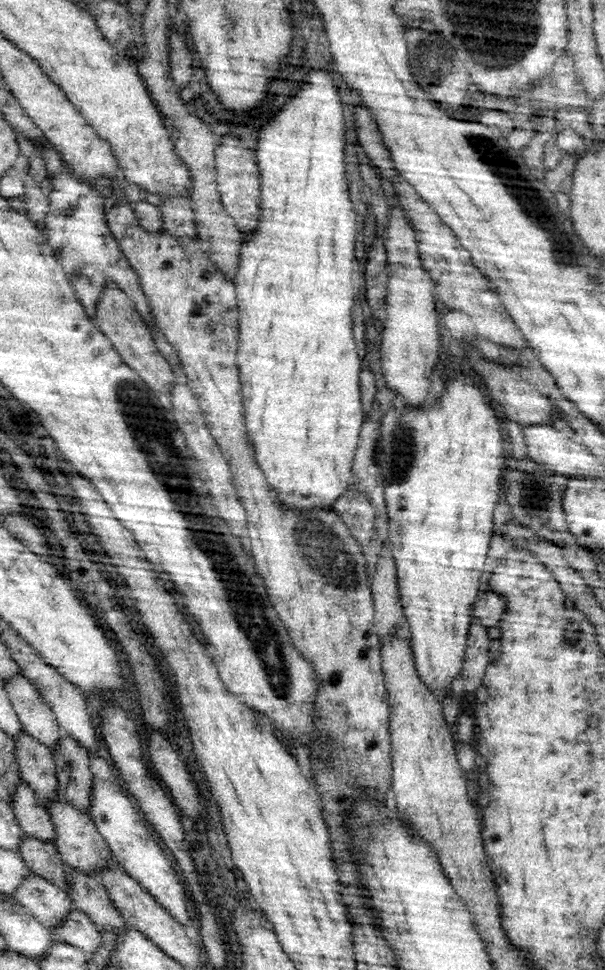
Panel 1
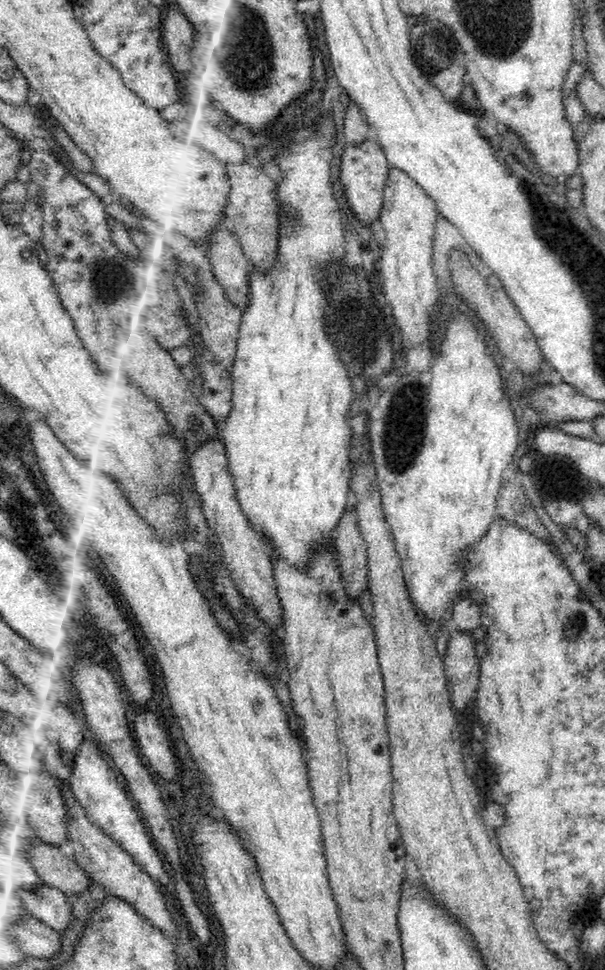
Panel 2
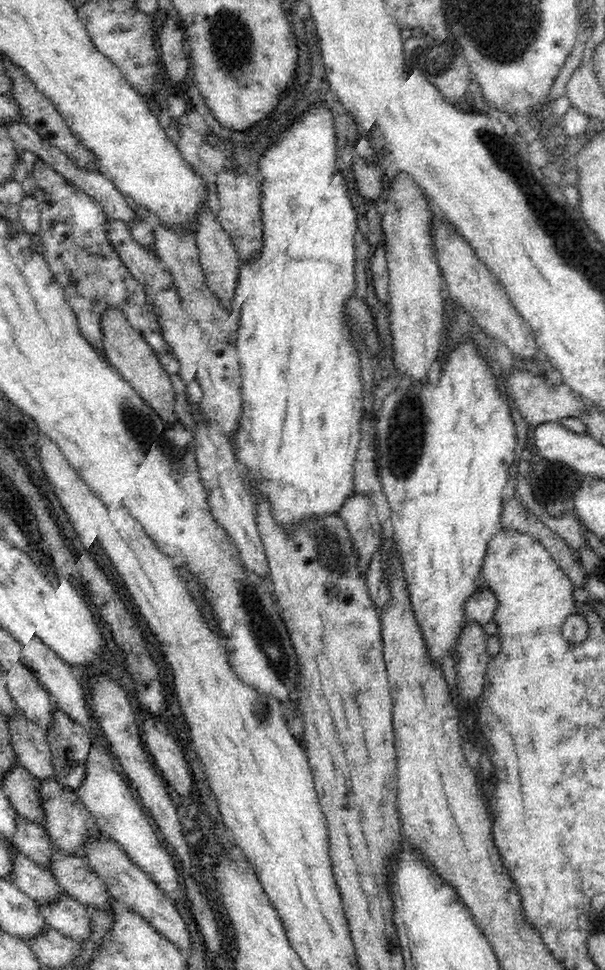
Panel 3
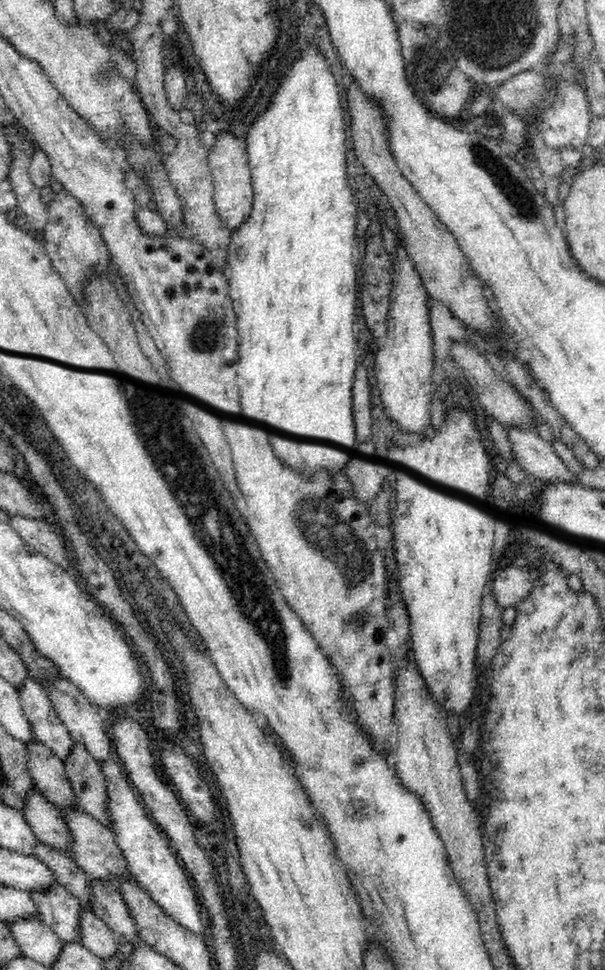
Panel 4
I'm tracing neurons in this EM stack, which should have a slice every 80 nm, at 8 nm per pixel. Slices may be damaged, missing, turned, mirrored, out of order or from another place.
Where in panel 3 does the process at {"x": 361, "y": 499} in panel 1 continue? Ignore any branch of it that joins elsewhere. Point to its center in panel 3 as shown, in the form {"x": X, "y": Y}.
{"x": 359, "y": 511}

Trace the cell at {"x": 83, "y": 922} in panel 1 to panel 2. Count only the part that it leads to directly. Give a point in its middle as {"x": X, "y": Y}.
{"x": 48, "y": 904}

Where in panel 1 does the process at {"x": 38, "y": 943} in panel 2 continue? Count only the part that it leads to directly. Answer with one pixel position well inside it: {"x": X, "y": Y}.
{"x": 66, "y": 965}

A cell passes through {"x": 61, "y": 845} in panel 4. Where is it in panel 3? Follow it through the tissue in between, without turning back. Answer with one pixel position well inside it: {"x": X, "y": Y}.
{"x": 22, "y": 788}

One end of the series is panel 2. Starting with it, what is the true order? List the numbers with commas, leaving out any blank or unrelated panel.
2, 3, 1, 4

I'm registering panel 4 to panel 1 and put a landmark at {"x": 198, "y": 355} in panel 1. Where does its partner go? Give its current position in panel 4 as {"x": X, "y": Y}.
{"x": 192, "y": 371}

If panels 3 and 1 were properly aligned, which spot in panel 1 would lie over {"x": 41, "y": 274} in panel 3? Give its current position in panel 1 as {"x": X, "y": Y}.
{"x": 46, "y": 267}

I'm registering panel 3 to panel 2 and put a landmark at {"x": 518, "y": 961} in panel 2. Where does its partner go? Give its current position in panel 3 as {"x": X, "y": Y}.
{"x": 521, "y": 961}

